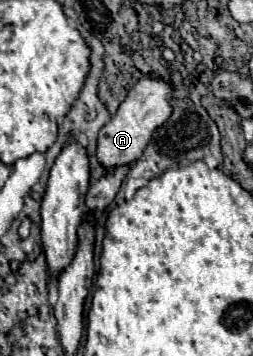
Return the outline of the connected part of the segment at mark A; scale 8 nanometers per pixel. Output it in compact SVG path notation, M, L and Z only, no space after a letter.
M145 76L129 90L117 114L99 132L97 158L107 172L111 172L115 166L131 164L143 154L153 132L167 120L167 116L171 116L171 94L173 84L167 84L167 80L161 76Z

